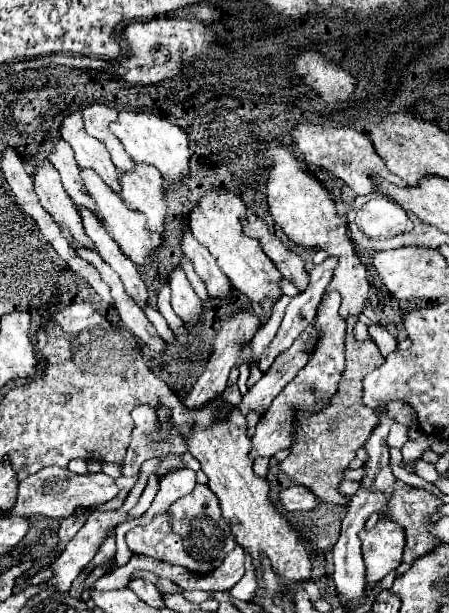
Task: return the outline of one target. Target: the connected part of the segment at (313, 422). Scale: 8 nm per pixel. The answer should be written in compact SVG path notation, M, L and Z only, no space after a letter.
M349 316L347 318L347 340L345 340L347 366L345 366L337 396L317 416L297 416L301 424L297 428L297 440L291 446L291 454L283 462L279 462L279 468L293 482L311 488L319 496L319 500L333 502L343 508L347 508L351 500L349 496L339 492L343 472L349 466L349 462L357 456L357 450L365 448L365 442L369 440L371 432L379 424L377 410L371 410L363 404L363 378L367 372L379 368L385 362L385 358L381 356L373 340L365 340L365 342L355 340L353 336L355 324L357 324L357 316Z

